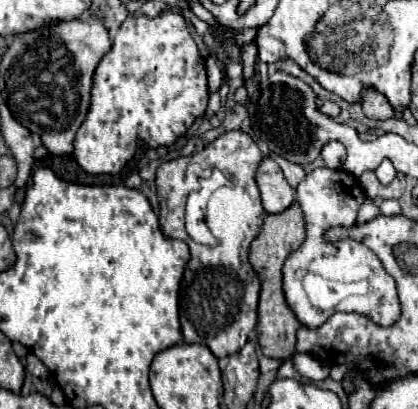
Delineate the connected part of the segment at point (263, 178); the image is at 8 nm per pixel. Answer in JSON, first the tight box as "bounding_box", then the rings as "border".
{"bounding_box":[257,156,295,214],"border":[[[269,156],[263,158],[257,170],[257,186],[261,190],[263,208],[267,214],[279,214],[295,202],[293,188],[287,184],[279,164]]]}

